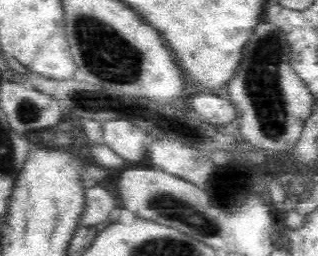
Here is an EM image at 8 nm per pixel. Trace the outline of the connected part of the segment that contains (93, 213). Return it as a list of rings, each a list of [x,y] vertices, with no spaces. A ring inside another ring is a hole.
[[[95,185],[85,190],[85,210],[81,214],[79,226],[102,227],[108,223],[109,214],[117,208],[117,196],[107,186]]]

